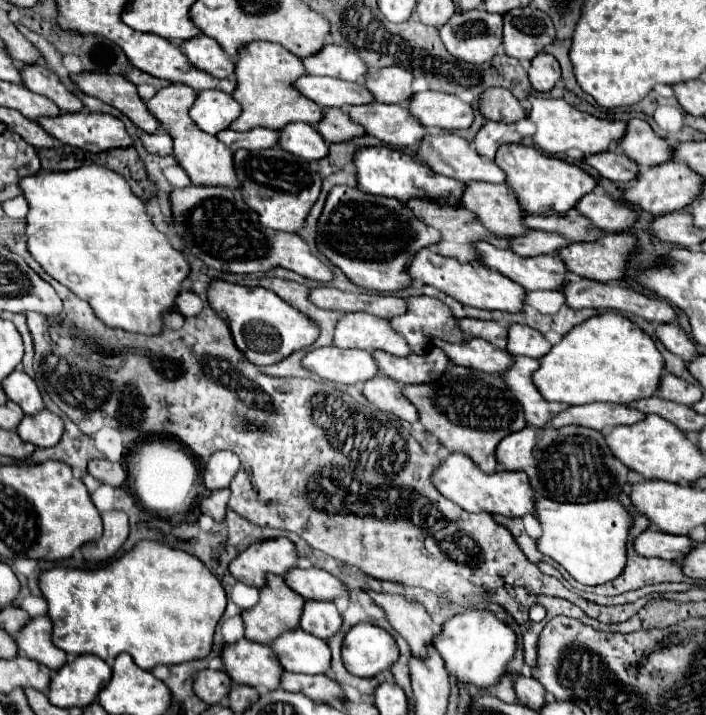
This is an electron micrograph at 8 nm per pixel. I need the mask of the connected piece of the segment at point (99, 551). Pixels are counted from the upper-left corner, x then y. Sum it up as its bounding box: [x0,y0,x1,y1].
[82,511,130,561]

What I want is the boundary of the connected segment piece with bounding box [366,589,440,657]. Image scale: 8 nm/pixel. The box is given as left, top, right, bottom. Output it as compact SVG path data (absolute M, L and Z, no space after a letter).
M366 589L366 593L386 613L392 629L396 629L408 641L412 653L424 657L424 649L428 643L432 643L432 635L440 633L440 625L430 619L424 605L402 595L376 593L372 589Z

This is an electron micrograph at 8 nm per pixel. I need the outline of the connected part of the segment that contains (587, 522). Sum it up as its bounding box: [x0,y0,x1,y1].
[536,497,634,585]

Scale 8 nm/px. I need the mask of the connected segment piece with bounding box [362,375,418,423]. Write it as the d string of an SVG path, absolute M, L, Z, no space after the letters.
M378 375L370 381L366 381L362 385L362 391L364 391L366 399L370 403L374 403L378 409L382 409L386 413L394 413L394 415L398 415L400 419L404 419L408 423L418 421L416 407L408 399L404 399L402 385L396 383L394 379Z

